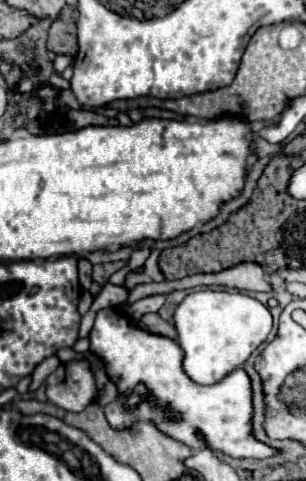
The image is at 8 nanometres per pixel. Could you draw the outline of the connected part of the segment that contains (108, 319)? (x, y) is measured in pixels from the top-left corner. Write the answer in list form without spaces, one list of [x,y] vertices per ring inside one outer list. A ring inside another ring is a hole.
[[[101,309],[89,333],[91,353],[105,365],[105,373],[117,385],[119,399],[105,405],[105,417],[113,429],[129,429],[137,421],[153,423],[163,435],[185,443],[193,451],[211,449],[229,457],[255,457],[265,459],[275,451],[251,435],[251,385],[243,369],[231,371],[223,381],[213,385],[197,385],[187,377],[181,367],[181,347],[175,339],[149,333],[135,327],[119,309]],[[137,383],[143,383],[147,395],[157,403],[139,401],[135,407],[127,405]]]

